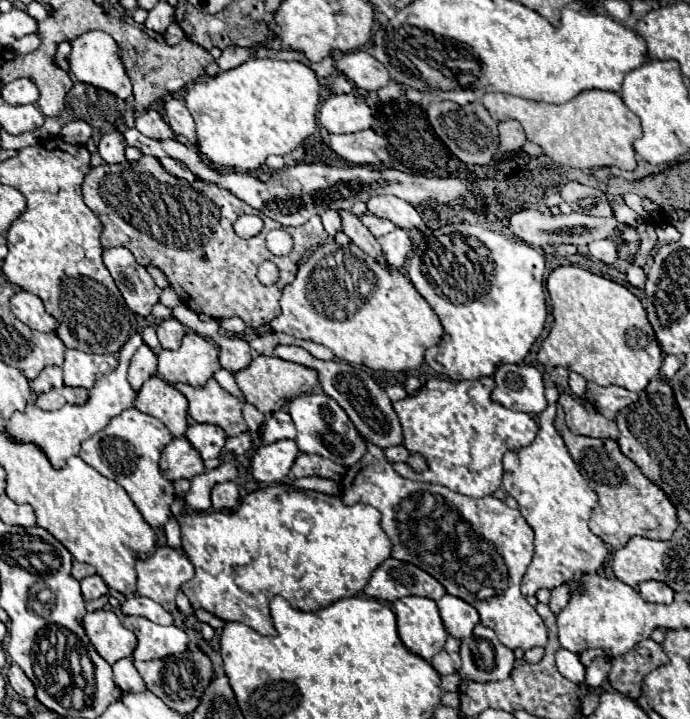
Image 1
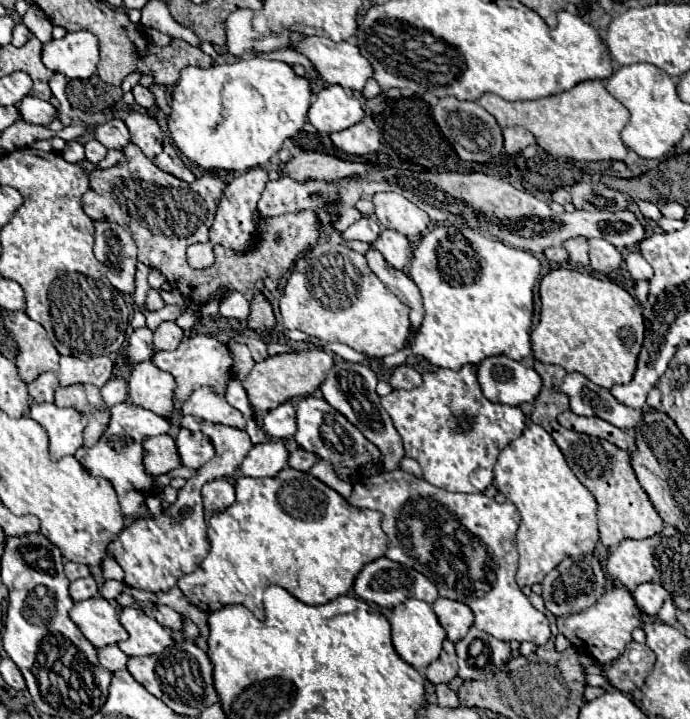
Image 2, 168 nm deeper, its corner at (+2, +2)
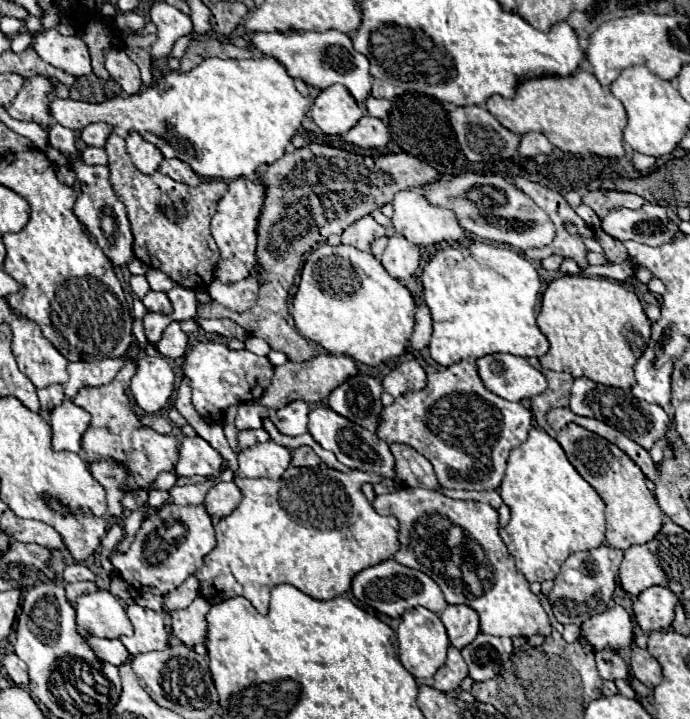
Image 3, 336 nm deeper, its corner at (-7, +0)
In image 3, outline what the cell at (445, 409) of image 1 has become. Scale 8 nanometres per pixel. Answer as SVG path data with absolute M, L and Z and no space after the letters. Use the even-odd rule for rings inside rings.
M462 360L460 364L448 368L440 367L434 374L428 374L428 384L424 390L402 394L390 406L386 406L376 434L388 444L402 442L418 450L422 456L426 456L434 466L438 484L444 488L496 490L504 478L510 450L520 446L528 438L530 428L532 412L524 408L520 402L508 402L486 390L478 376L476 364L470 360Z

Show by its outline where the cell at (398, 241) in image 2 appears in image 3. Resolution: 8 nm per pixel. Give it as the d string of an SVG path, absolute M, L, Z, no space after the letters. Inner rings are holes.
M394 234L388 238L388 246L382 254L382 266L388 270L390 276L398 280L406 280L414 276L420 264L420 248L408 242L404 236Z

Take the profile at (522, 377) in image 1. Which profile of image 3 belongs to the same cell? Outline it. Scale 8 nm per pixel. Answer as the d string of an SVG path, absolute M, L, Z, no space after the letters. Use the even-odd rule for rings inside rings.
M488 354L476 360L476 366L484 386L510 402L534 398L548 388L546 376L520 356Z

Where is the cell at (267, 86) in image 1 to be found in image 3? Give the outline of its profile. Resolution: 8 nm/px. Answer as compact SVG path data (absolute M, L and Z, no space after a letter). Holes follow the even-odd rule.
M262 56L250 60L206 58L190 72L160 72L156 74L154 84L142 88L138 94L128 98L116 96L102 104L78 102L72 98L52 98L50 116L54 122L76 132L92 122L106 122L118 136L126 138L126 134L134 128L144 140L156 144L164 158L178 158L190 164L198 176L234 180L240 176L252 178L260 166L276 162L286 152L286 146L302 126L302 120L310 108L312 102L296 90L294 78L288 74L284 64L272 56Z

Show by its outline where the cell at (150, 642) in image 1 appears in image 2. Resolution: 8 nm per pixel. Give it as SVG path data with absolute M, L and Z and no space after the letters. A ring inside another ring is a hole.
M123 608L121 624L129 632L129 638L119 642L119 648L127 656L159 654L173 644L169 632L141 608Z

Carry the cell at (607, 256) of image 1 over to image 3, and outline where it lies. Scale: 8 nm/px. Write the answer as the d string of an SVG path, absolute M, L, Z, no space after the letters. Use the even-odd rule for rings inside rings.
M594 228L594 236L596 236L596 242L602 246L602 252L590 252L588 254L588 262L590 264L620 264L620 262L626 262L628 260L628 252L624 248L622 242L610 238L608 234L604 234L600 228Z

